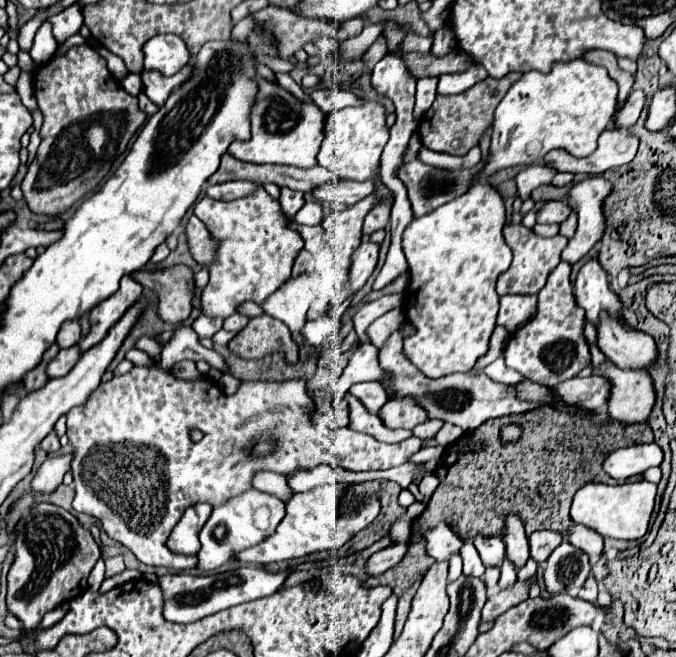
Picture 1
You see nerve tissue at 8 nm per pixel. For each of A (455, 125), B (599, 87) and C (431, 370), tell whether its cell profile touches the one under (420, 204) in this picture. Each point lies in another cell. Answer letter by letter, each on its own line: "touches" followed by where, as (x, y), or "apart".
A: touches (419, 138)
B: touches (484, 168)
C: touches (446, 203)

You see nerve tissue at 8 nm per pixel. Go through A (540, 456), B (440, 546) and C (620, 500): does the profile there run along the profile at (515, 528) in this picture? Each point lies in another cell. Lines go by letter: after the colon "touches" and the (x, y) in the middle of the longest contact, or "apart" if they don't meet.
A: touches (520, 519)
B: apart
C: apart

